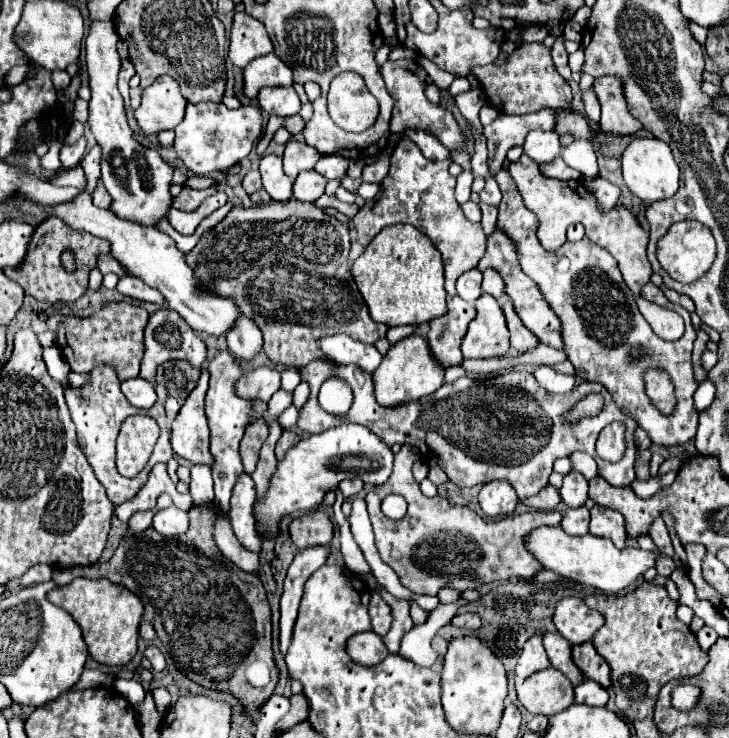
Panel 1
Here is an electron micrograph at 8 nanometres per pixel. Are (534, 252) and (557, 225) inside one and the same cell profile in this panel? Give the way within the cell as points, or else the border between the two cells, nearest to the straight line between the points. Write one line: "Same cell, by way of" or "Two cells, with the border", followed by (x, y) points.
Two cells, with the border (507, 164), (510, 175), (513, 177), (514, 183), (521, 193), (525, 206), (538, 217), (539, 242), (548, 251), (555, 251), (563, 246), (566, 241)

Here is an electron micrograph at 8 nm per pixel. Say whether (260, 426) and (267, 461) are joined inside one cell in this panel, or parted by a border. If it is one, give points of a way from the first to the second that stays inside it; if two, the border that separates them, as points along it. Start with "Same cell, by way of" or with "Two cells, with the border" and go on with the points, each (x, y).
Two cells, with the border (250, 473), (253, 473), (255, 471), (257, 462), (259, 461), (259, 452), (261, 451), (261, 448), (263, 447), (265, 440), (269, 437), (271, 424)

